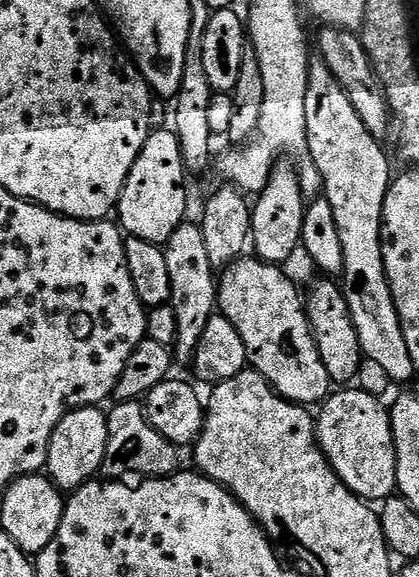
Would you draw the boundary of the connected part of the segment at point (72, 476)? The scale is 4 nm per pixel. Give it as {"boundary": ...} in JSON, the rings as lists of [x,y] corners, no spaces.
{"boundary":[[[88,405],[85,409],[71,409],[54,427],[54,435],[48,444],[48,463],[46,473],[50,480],[61,491],[75,491],[88,481],[93,480],[104,468],[106,439],[108,438],[108,415],[103,408]]]}

